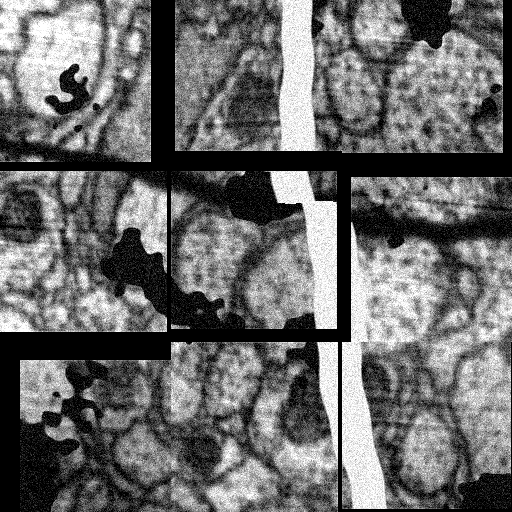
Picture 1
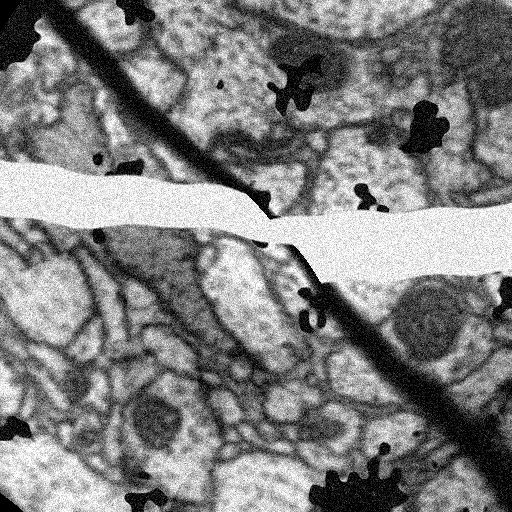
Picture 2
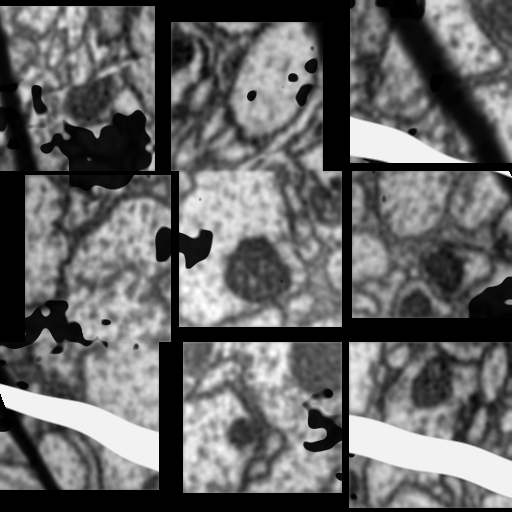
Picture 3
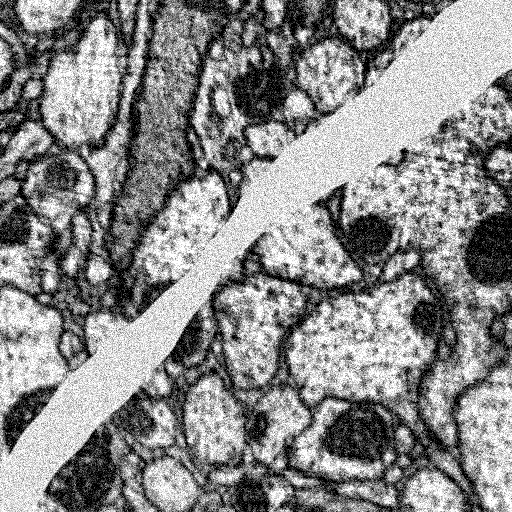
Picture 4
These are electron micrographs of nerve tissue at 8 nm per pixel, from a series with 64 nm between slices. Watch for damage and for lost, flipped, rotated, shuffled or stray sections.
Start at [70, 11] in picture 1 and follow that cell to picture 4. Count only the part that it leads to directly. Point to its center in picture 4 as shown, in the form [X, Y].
[82, 91]

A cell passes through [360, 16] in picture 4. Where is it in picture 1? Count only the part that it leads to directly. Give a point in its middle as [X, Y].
[381, 23]

